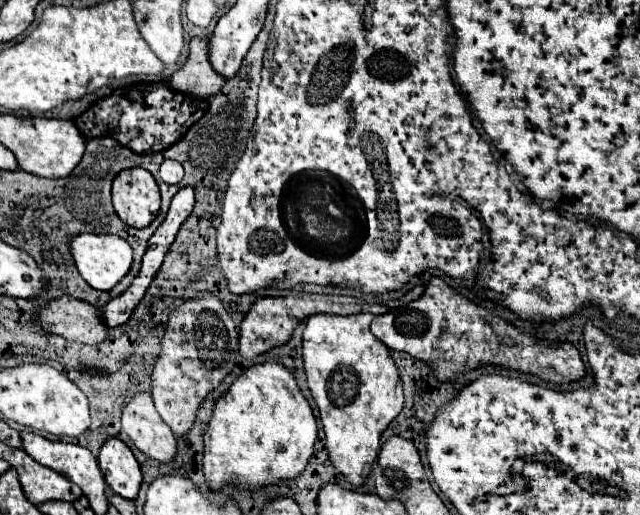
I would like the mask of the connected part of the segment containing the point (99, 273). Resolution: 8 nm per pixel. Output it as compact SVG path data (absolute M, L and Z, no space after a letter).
M77 234L69 240L69 248L79 274L95 290L111 290L131 268L133 250L127 240L115 234Z

